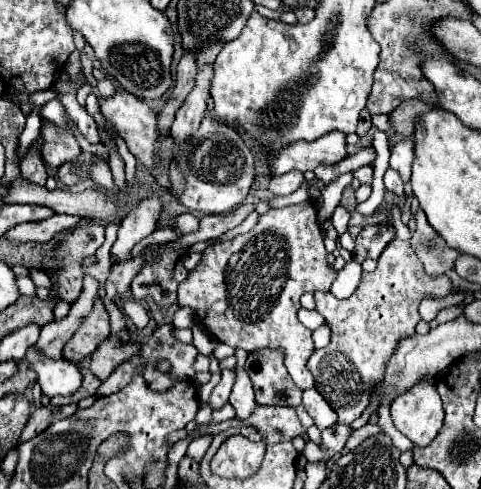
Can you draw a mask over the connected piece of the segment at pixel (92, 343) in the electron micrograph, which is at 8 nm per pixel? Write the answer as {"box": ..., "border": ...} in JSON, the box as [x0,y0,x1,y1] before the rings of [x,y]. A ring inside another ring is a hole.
{"box":[62,301,110,363],"border":[[[94,301],[92,311],[82,319],[80,329],[70,337],[70,341],[64,345],[62,357],[70,363],[78,363],[94,349],[98,349],[98,343],[102,343],[110,335],[110,323],[108,323],[108,313],[104,309],[102,301]]]}

